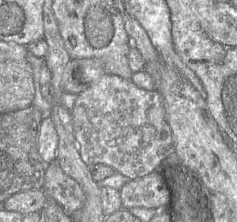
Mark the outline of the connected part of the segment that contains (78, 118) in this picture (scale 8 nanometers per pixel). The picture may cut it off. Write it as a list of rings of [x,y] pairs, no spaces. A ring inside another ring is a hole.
[[[105,73],[77,95],[71,116],[79,153],[88,167],[105,164],[129,179],[137,179],[174,162],[173,134],[166,119],[162,96],[157,90],[148,91],[137,87],[132,80]]]

